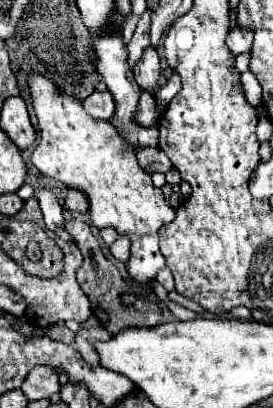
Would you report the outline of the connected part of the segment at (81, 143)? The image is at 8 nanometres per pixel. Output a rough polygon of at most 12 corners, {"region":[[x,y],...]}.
{"region":[[31,75],[45,177],[85,193],[91,223],[129,237],[151,289],[175,219],[109,121]]}

